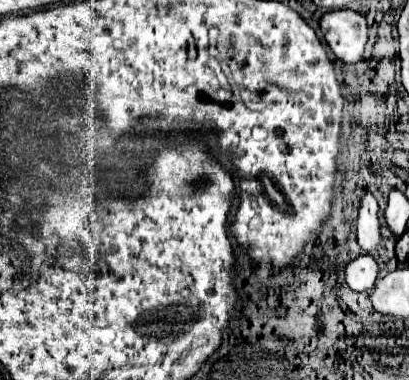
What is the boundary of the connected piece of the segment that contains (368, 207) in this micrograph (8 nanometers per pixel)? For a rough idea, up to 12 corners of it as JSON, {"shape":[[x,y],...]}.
{"shape":[[371,193],[361,199],[357,241],[365,253],[379,247],[381,219]]}

